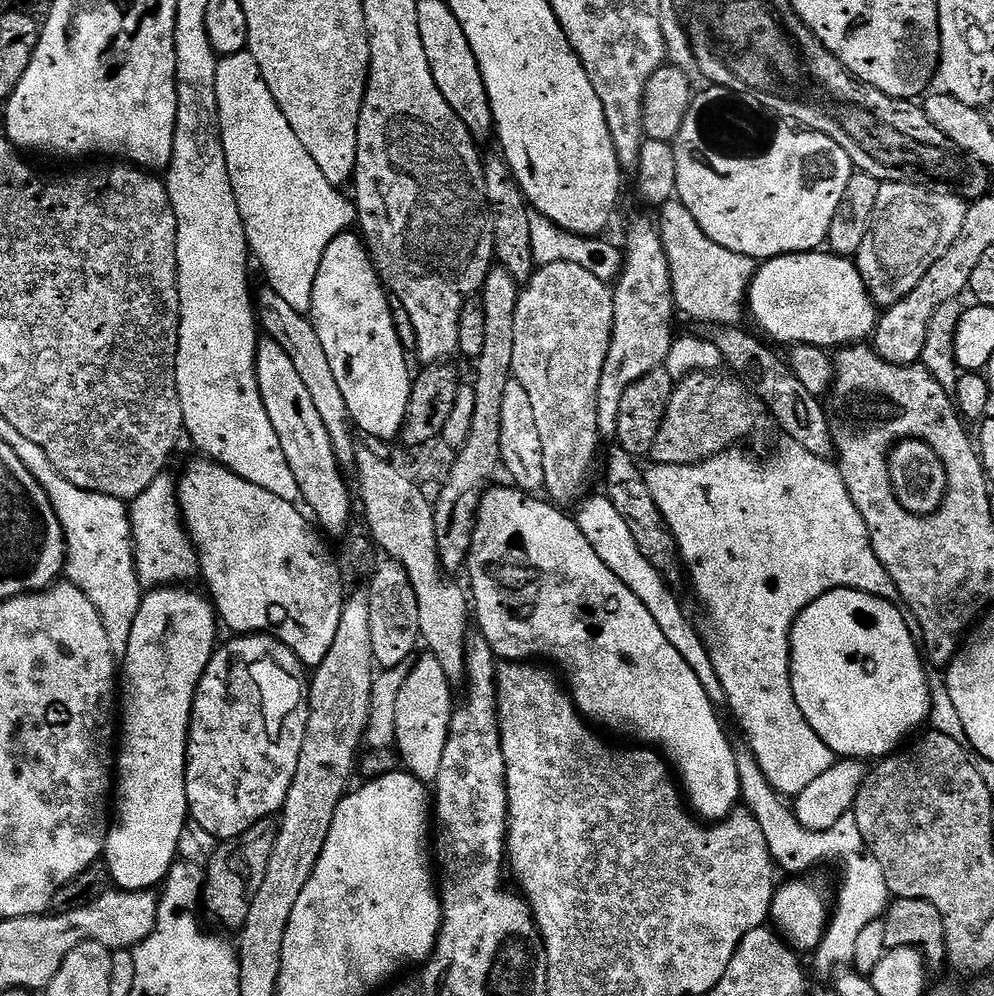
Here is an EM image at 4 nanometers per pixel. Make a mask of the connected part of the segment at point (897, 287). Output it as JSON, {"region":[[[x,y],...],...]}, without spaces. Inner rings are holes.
{"region":[[[924,182],[881,183],[878,198],[874,198],[870,230],[866,230],[866,238],[854,257],[860,278],[877,309],[902,302],[902,298],[926,278],[930,266],[954,246],[954,238],[962,231],[969,201],[963,195],[955,196],[936,187],[940,186],[929,186]]]}

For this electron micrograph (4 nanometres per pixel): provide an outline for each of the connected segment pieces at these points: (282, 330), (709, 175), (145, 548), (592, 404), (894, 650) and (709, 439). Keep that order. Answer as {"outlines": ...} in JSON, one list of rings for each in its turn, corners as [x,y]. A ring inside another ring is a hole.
{"outlines":[[[[264,286],[261,292],[255,293],[254,307],[263,335],[278,342],[278,346],[286,350],[294,370],[298,370],[306,390],[310,390],[310,398],[314,398],[314,406],[326,425],[326,434],[330,434],[338,462],[342,466],[355,465],[358,444],[352,441],[354,426],[348,415],[346,398],[342,398],[342,390],[334,378],[334,370],[330,370],[330,361],[326,358],[326,350],[322,350],[322,342],[318,338],[318,330],[314,330],[312,320],[305,313],[294,310],[291,299],[285,293],[275,292],[271,286]]],[[[713,84],[710,90],[695,95],[690,110],[686,114],[686,122],[682,122],[682,130],[678,130],[674,141],[674,158],[676,159],[676,196],[694,214],[694,222],[702,226],[702,234],[710,238],[710,242],[718,242],[718,246],[726,246],[726,250],[734,250],[734,254],[746,254],[752,260],[763,262],[775,256],[793,256],[795,252],[815,252],[827,241],[830,222],[834,222],[834,214],[842,202],[842,194],[846,194],[846,186],[856,170],[852,154],[840,144],[839,140],[828,132],[814,128],[794,116],[785,115],[779,108],[768,107],[768,104],[753,99],[752,95],[737,91],[728,84]]],[[[161,474],[128,504],[136,573],[144,590],[184,586],[192,582],[188,580],[197,579],[198,576],[196,548],[184,527],[176,499],[176,486],[177,481],[173,477],[171,480],[168,474]]],[[[554,262],[542,264],[532,273],[532,279],[523,285],[518,298],[518,310],[514,310],[514,362],[512,374],[518,383],[526,390],[534,409],[534,419],[538,425],[538,434],[542,437],[542,470],[546,470],[544,486],[547,495],[557,505],[568,506],[571,500],[581,499],[580,491],[588,480],[588,471],[592,468],[592,459],[596,456],[596,447],[602,443],[598,430],[598,382],[602,382],[602,366],[606,366],[606,354],[610,354],[612,341],[612,327],[614,326],[614,302],[612,301],[613,289],[605,281],[594,278],[590,270],[582,270],[582,266],[574,266],[574,262]]],[[[839,588],[810,602],[792,627],[794,698],[814,734],[818,734],[818,738],[830,746],[833,757],[861,762],[879,761],[893,755],[905,743],[903,740],[915,728],[923,729],[929,719],[932,690],[930,679],[924,673],[926,664],[905,613],[892,603],[891,599],[883,600],[868,592]]],[[[692,372],[673,387],[668,409],[658,430],[658,438],[654,438],[650,453],[652,464],[700,464],[703,460],[709,460],[737,447],[741,443],[739,440],[746,439],[759,426],[760,412],[762,416],[760,401],[735,375],[720,375],[724,374]]]]}

